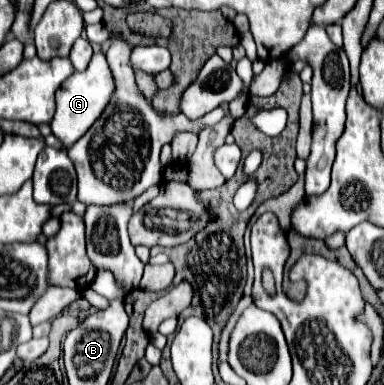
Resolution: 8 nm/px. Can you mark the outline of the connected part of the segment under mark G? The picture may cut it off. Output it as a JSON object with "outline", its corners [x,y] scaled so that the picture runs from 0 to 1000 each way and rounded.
{"outline":[[[255,132],[255,138],[245,138],[224,184],[208,184],[208,190],[193,190],[188,200],[177,200],[161,216],[161,226],[146,236],[146,299],[130,314],[135,345],[167,377],[177,377],[177,382],[193,377],[240,330],[240,319],[260,304],[260,294],[271,294],[271,273],[281,273],[297,236],[302,236],[302,216],[297,216],[281,153],[266,132]]]}

